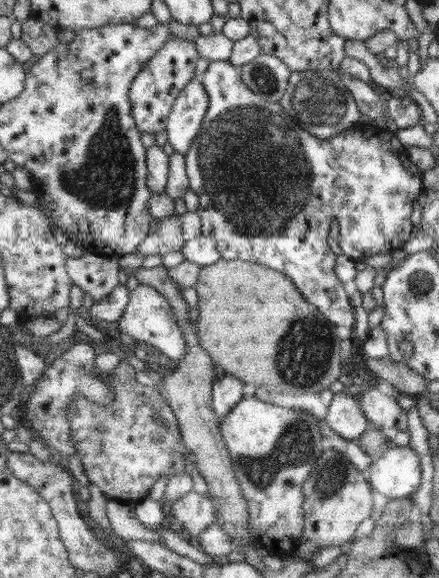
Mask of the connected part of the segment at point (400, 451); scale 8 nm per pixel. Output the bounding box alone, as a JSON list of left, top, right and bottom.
[365,445,421,500]

